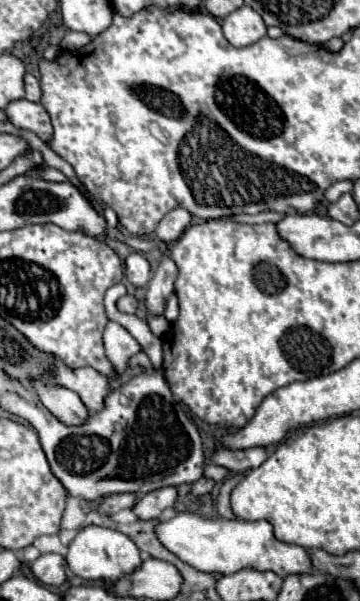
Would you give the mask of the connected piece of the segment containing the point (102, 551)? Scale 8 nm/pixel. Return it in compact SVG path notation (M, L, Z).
M94 525L84 527L74 537L74 541L68 545L68 553L64 559L74 575L78 575L82 579L90 579L90 581L98 581L98 579L118 581L122 575L128 575L142 563L140 551L130 537L126 537L120 531L106 529L106 527L94 527Z

